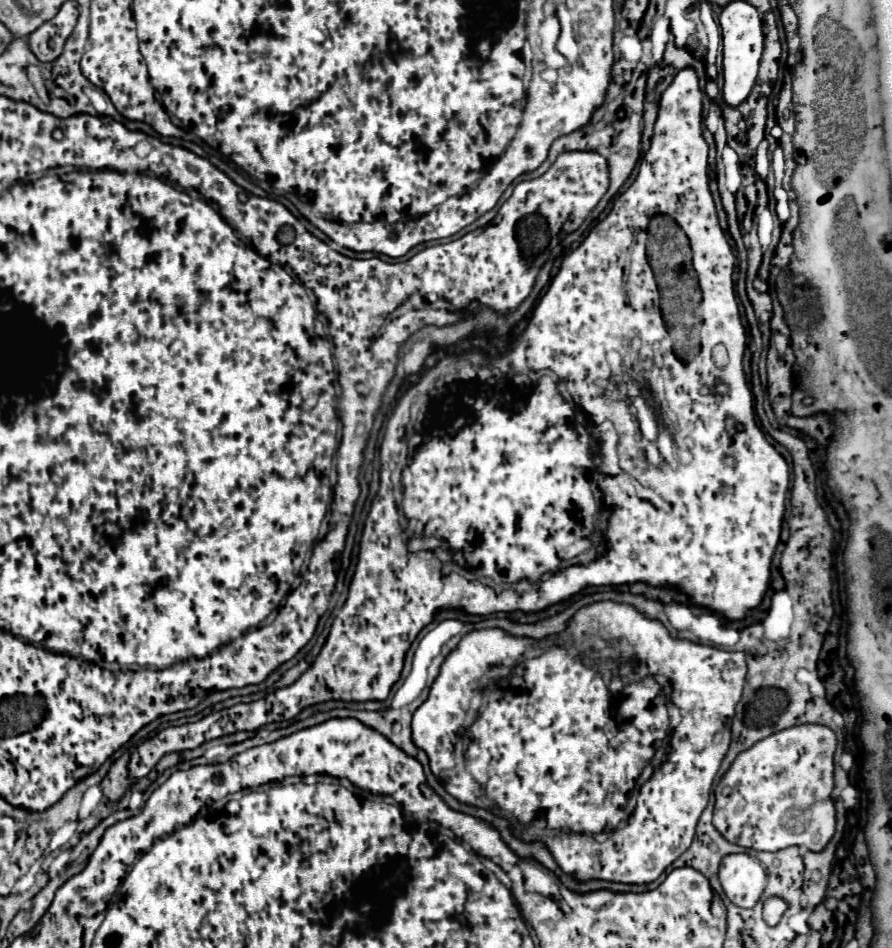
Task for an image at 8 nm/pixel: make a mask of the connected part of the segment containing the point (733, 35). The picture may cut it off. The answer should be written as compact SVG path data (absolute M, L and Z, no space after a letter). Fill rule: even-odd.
M731 2L719 16L723 45L723 100L737 108L753 90L757 80L759 58L764 49L763 23L759 12L747 2Z

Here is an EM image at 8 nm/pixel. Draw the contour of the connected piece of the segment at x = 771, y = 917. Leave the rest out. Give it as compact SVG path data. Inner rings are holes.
M777 896L767 898L767 900L765 900L765 922L767 922L769 926L779 924L779 918L783 916L785 910L787 910L787 904L785 904L783 900L779 900Z

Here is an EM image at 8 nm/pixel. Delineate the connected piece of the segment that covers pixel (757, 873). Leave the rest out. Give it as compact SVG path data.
M731 854L721 860L719 882L735 906L755 906L765 890L763 866L747 854Z

